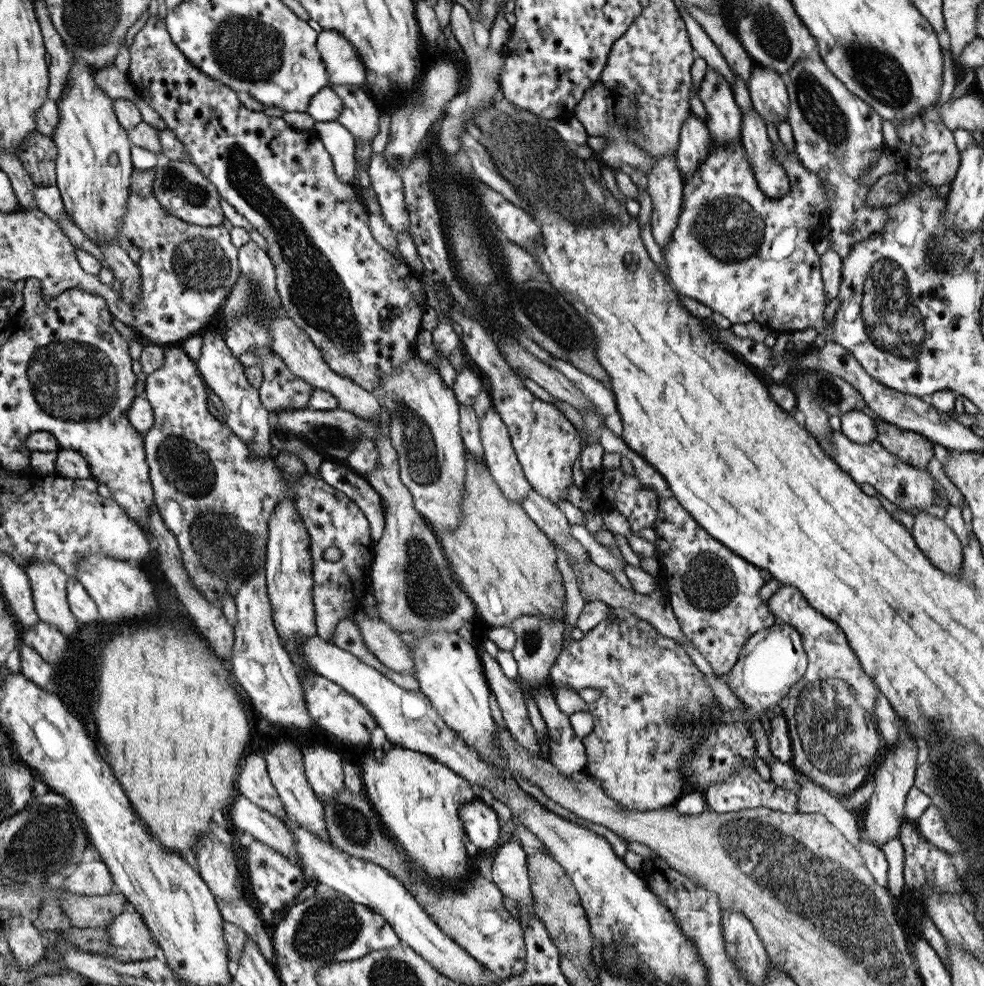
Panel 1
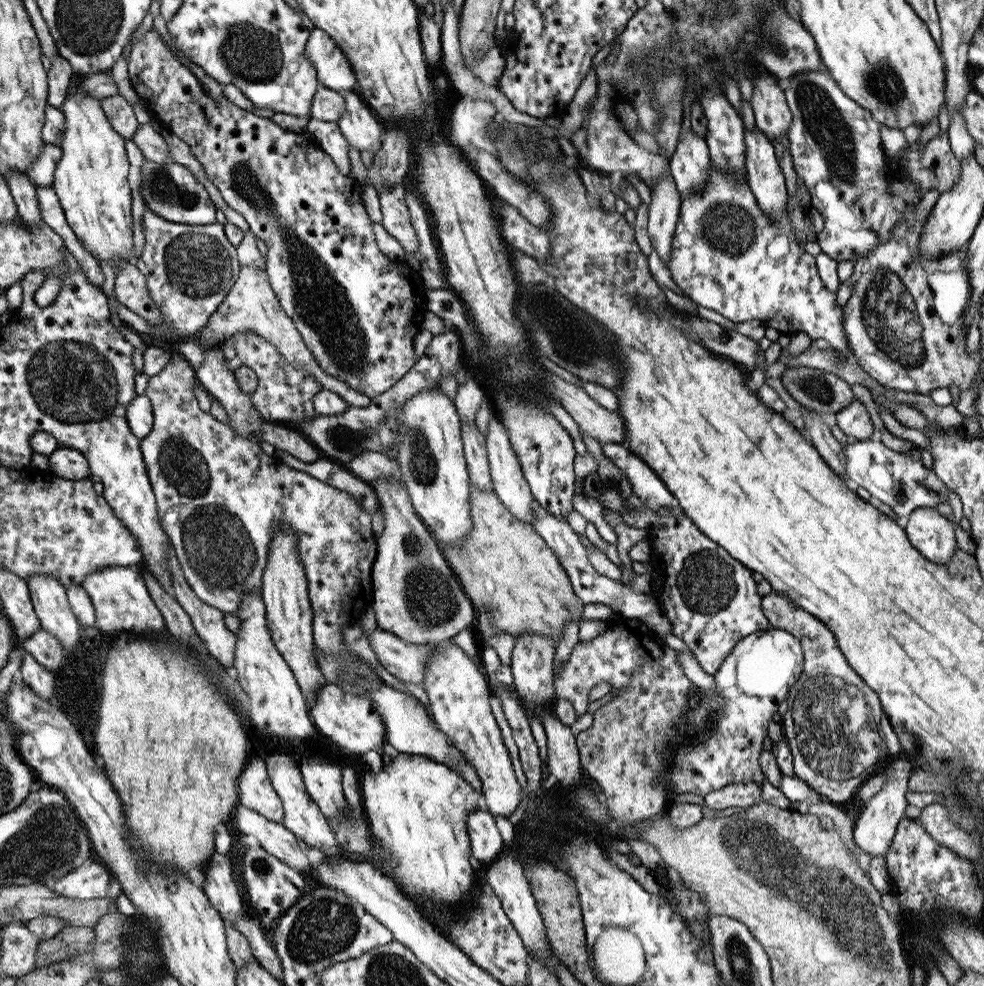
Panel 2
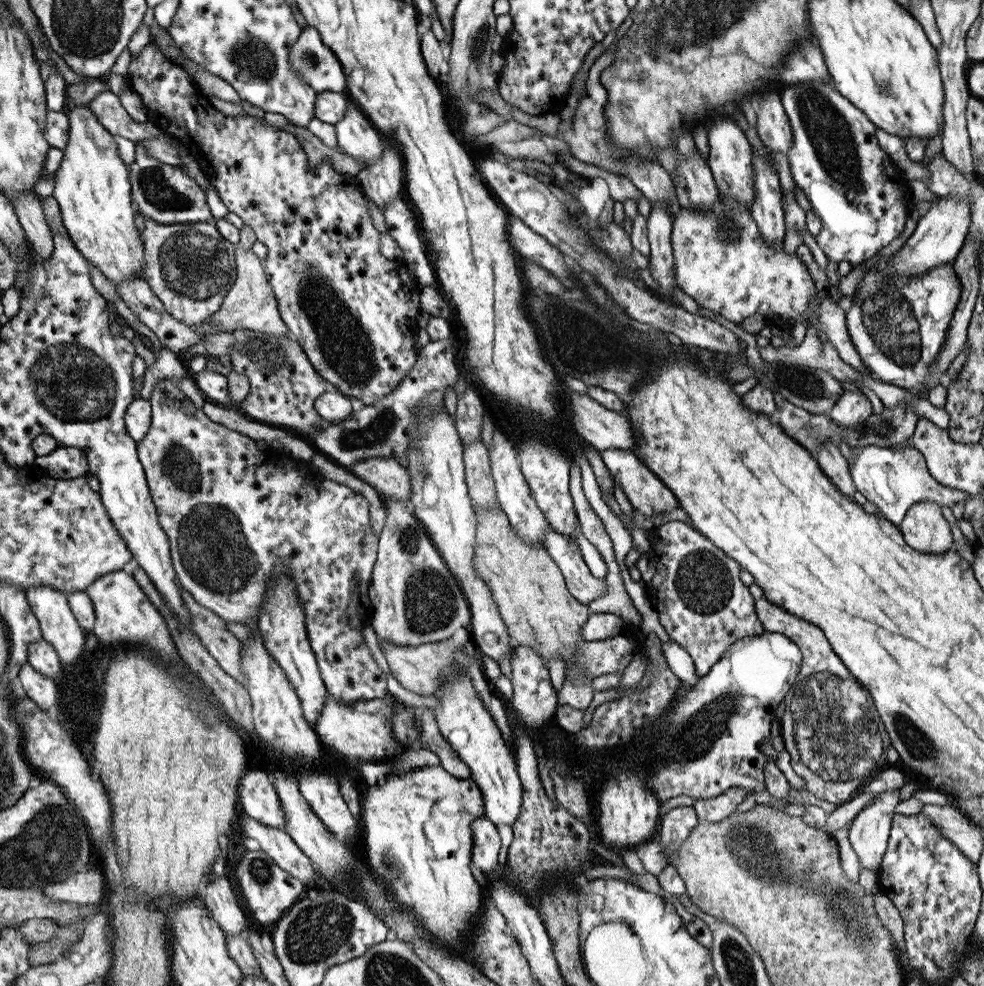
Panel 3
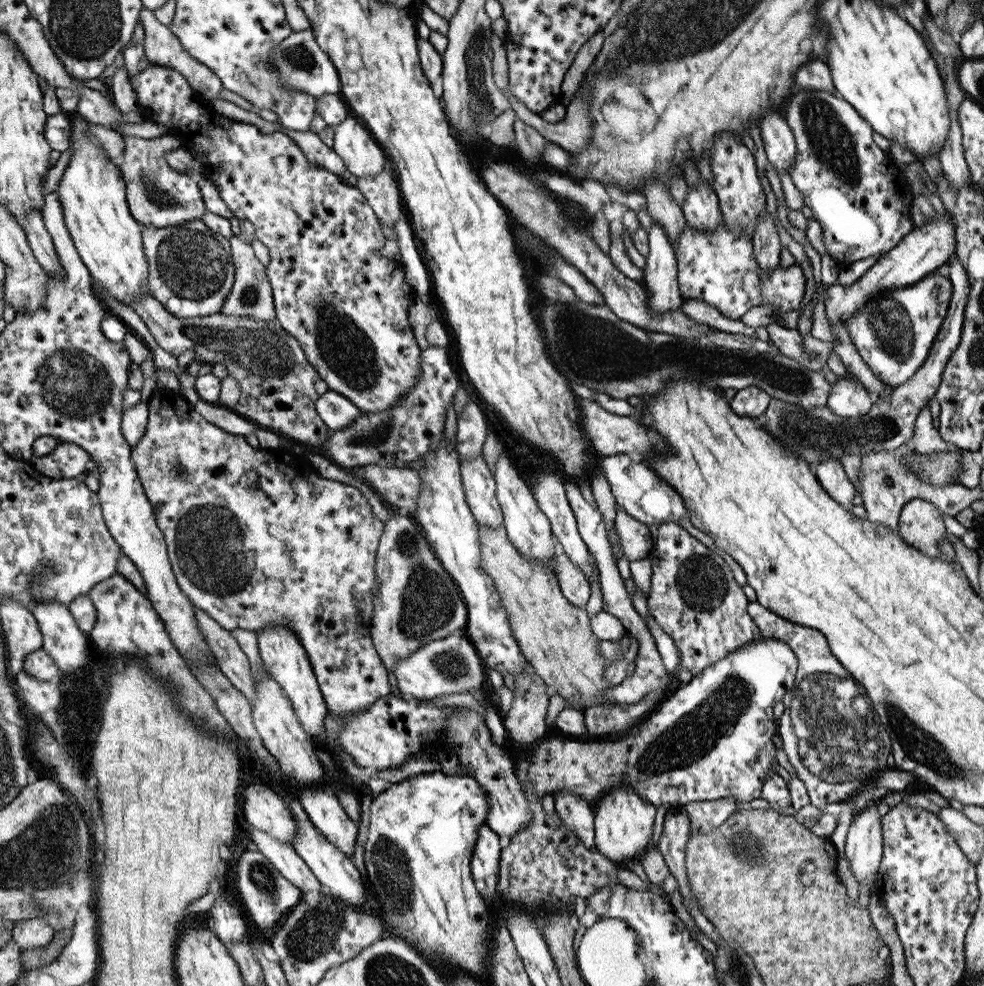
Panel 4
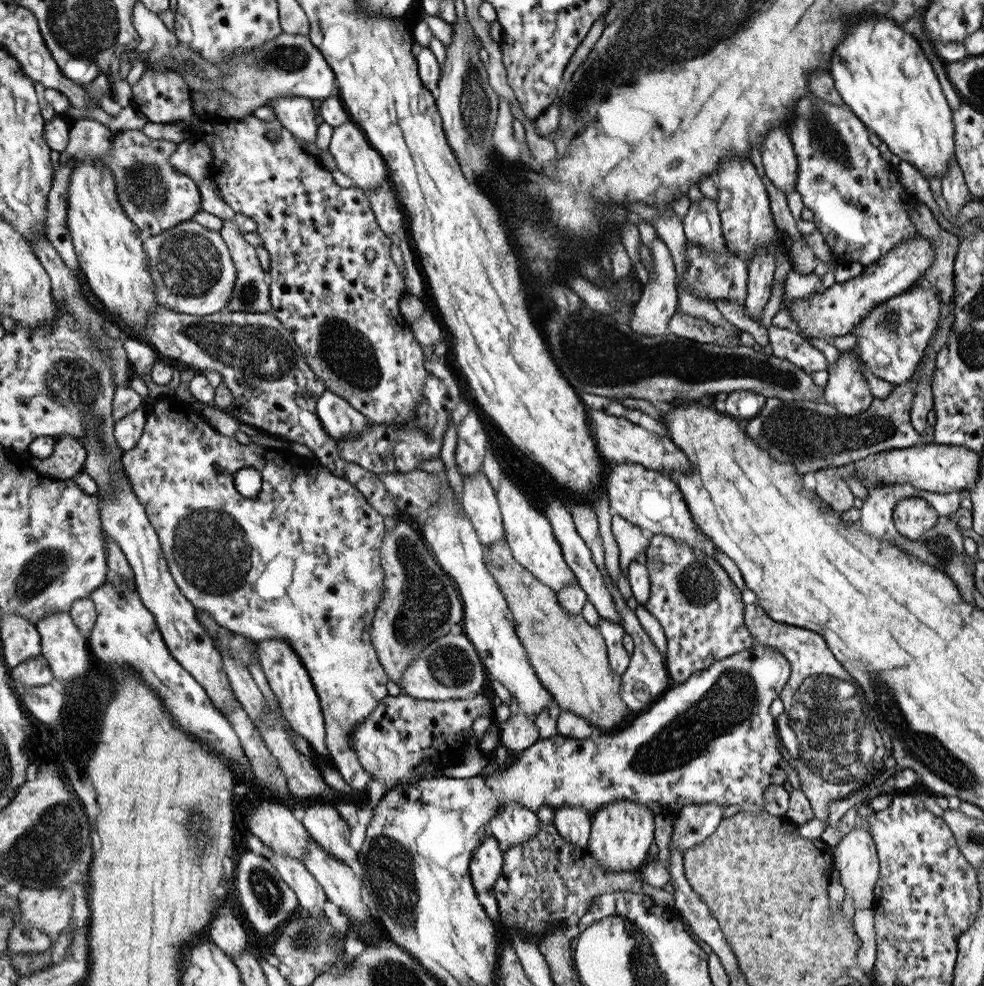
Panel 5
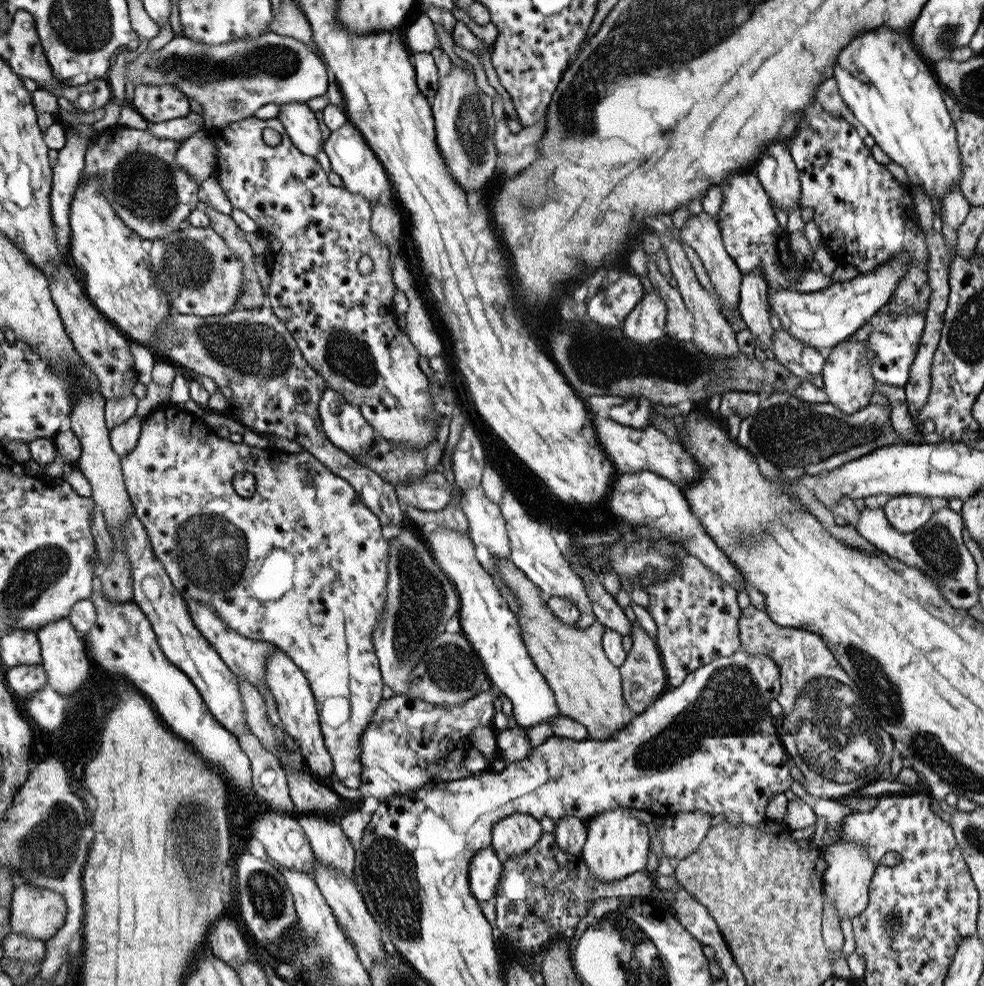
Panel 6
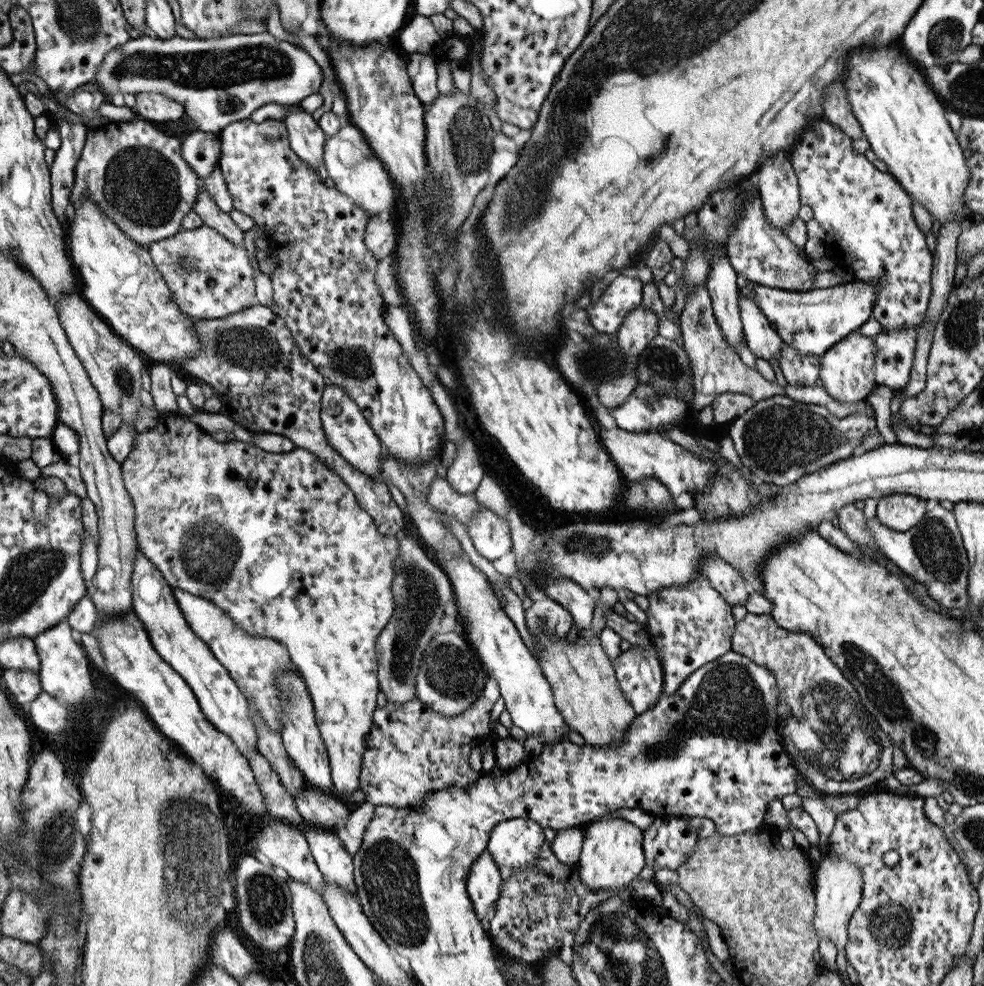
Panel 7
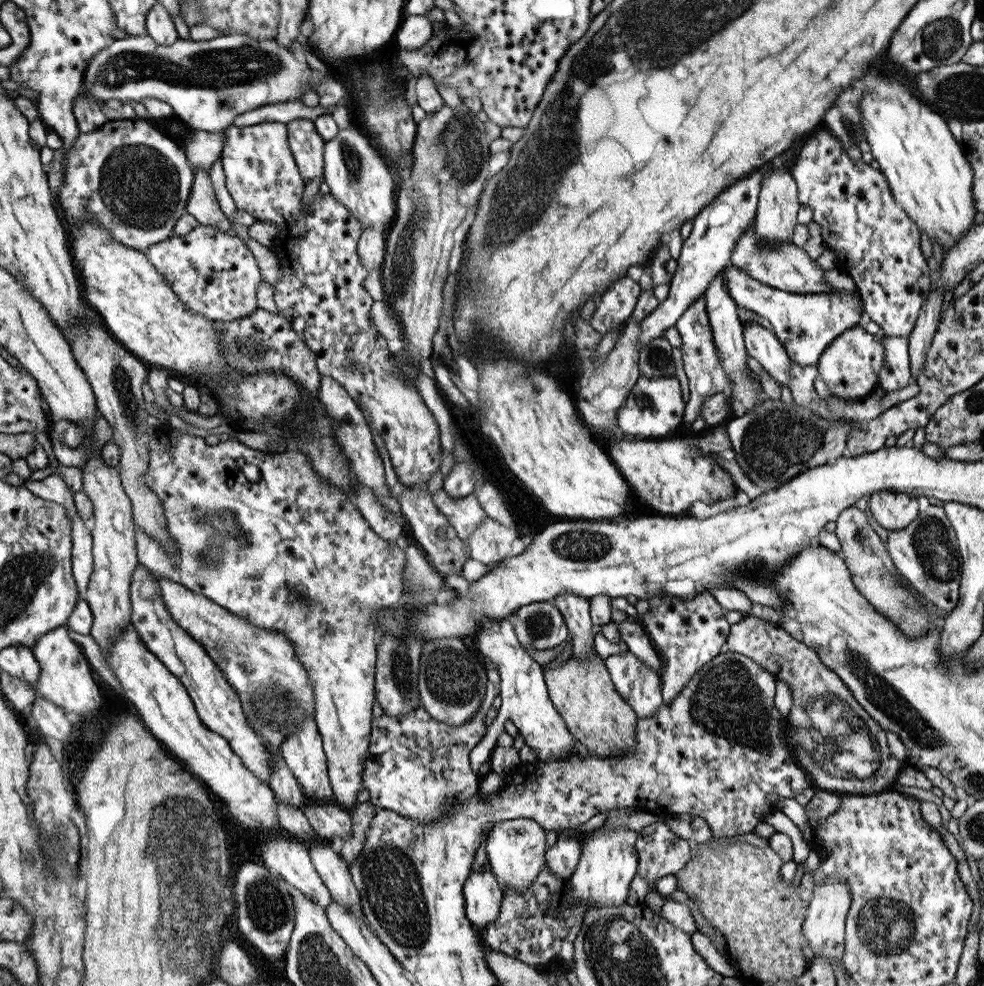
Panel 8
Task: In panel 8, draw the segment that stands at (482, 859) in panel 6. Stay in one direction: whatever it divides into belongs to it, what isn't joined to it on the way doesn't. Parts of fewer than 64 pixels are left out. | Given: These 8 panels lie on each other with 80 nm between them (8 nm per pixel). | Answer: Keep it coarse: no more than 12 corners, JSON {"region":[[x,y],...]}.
{"region":[[490,864],[474,871],[463,890],[472,926],[486,930],[502,901]]}

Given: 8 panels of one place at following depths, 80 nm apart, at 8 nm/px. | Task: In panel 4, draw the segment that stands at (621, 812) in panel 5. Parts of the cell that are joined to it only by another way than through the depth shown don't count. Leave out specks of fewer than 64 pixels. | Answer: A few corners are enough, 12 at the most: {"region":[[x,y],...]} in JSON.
{"region":[[630,786],[595,805],[596,851],[625,867],[652,845],[656,807]]}

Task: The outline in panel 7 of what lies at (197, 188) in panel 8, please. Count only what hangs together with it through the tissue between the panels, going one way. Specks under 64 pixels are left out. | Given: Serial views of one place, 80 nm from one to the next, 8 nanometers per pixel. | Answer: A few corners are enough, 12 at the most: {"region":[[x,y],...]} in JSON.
{"region":[[200,184],[193,211],[204,225],[219,231],[236,246],[244,231],[217,207]]}

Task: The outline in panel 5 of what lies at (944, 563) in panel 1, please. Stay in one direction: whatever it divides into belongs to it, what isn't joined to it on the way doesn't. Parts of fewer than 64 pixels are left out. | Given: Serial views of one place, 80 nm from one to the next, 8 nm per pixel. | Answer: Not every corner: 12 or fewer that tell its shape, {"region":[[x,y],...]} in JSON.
{"region":[[923,498],[895,502],[893,521],[906,538],[918,539],[937,524]]}

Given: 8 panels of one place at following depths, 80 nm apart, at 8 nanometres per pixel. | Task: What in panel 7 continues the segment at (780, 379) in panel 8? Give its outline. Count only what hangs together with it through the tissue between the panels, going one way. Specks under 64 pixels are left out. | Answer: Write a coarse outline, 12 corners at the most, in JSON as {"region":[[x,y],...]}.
{"region":[[740,296],[750,352],[776,367],[780,335],[751,296]]}

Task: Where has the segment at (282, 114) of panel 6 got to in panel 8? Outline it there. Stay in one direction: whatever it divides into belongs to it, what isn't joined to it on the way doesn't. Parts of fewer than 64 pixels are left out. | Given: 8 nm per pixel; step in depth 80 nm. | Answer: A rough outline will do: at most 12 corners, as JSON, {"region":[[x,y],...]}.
{"region":[[308,119],[287,123],[306,182],[326,169],[323,136]]}

